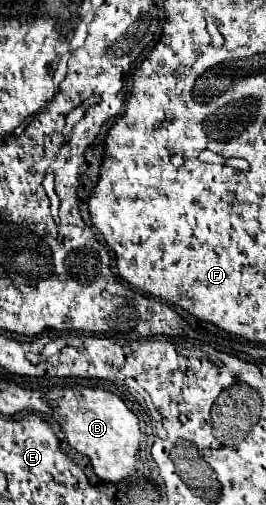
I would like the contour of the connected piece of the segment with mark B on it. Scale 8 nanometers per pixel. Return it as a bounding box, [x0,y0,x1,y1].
[50,387,140,483]

